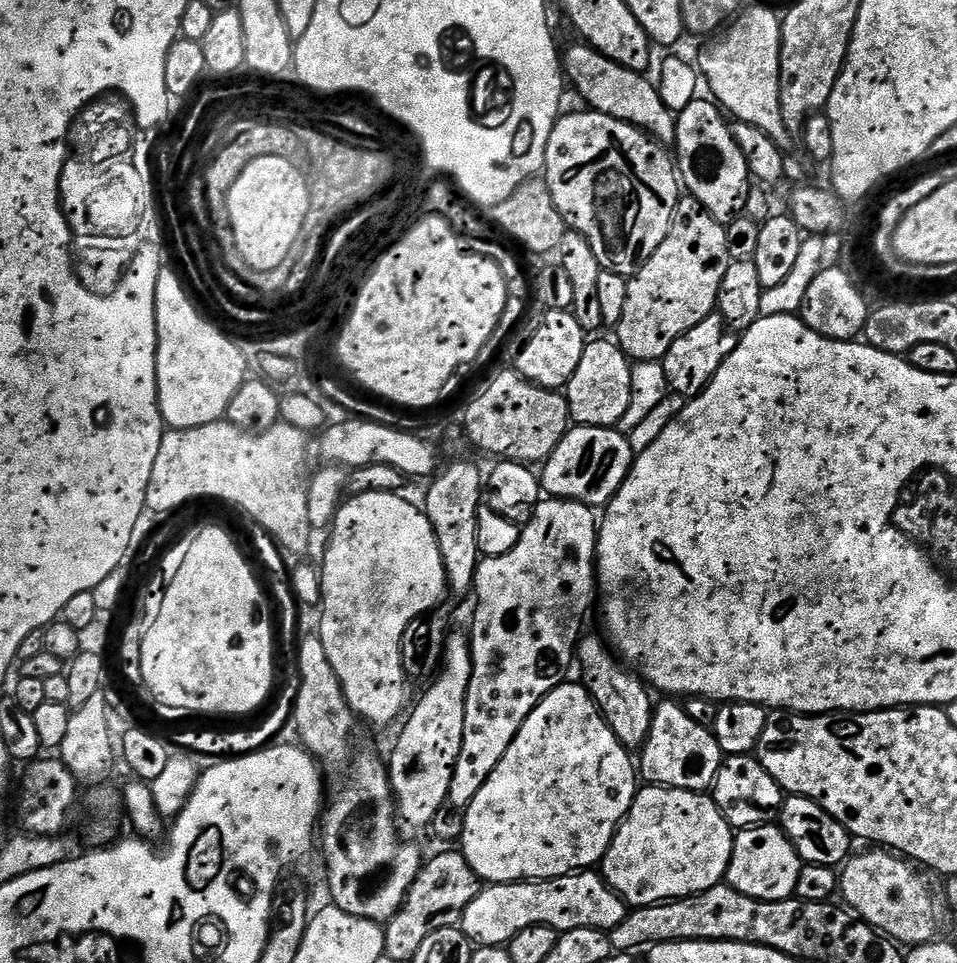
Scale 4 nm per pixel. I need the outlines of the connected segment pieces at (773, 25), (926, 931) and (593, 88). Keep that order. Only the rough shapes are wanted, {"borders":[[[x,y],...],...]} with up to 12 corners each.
{"borders":[[[741,11],[698,72],[733,121],[793,151],[782,122],[780,26]],[[853,855],[843,903],[897,945],[937,939],[936,904],[907,859]],[[583,43],[562,67],[589,109],[668,146],[675,115],[648,76]]]}

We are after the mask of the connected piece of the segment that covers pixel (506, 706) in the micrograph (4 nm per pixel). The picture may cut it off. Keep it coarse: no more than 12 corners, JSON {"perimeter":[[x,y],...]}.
{"perimeter":[[541,499],[476,570],[448,804],[474,802],[565,683],[598,516]]}

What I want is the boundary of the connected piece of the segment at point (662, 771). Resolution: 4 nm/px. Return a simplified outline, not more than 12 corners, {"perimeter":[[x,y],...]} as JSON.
{"perimeter":[[672,698],[638,756],[649,785],[707,793],[726,757]]}

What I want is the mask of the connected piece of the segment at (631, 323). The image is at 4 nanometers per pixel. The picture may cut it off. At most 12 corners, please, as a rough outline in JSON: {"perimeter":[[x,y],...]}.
{"perimeter":[[681,195],[614,340],[663,361],[716,311],[725,225]]}

